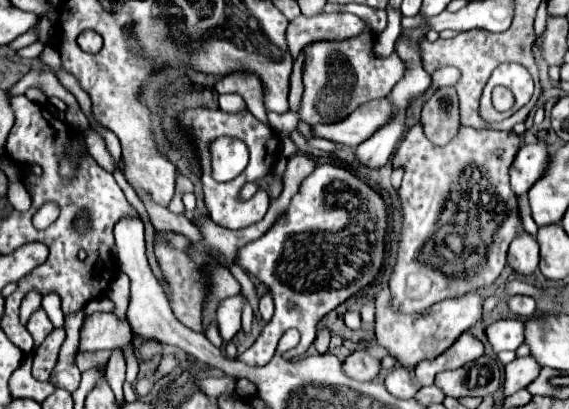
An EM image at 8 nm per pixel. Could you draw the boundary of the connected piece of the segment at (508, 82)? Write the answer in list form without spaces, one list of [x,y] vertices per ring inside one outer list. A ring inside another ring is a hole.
[[[501,63],[493,71],[493,75],[489,79],[489,97],[491,97],[491,91],[495,85],[503,85],[513,93],[513,97],[515,97],[513,111],[521,109],[533,95],[533,79],[531,79],[529,71],[525,67],[521,67],[519,63]]]

